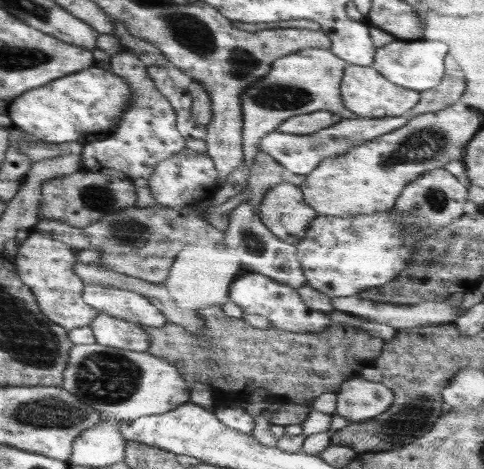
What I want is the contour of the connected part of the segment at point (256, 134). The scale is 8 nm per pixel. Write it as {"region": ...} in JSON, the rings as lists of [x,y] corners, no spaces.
{"region":[[[299,50],[297,53],[285,55],[273,61],[271,71],[255,81],[247,91],[241,95],[243,108],[243,162],[247,168],[255,161],[258,154],[257,144],[268,133],[275,131],[282,121],[315,111],[329,111],[337,113],[342,119],[355,119],[356,113],[349,111],[341,104],[340,83],[347,67],[347,62],[330,51]]]}

